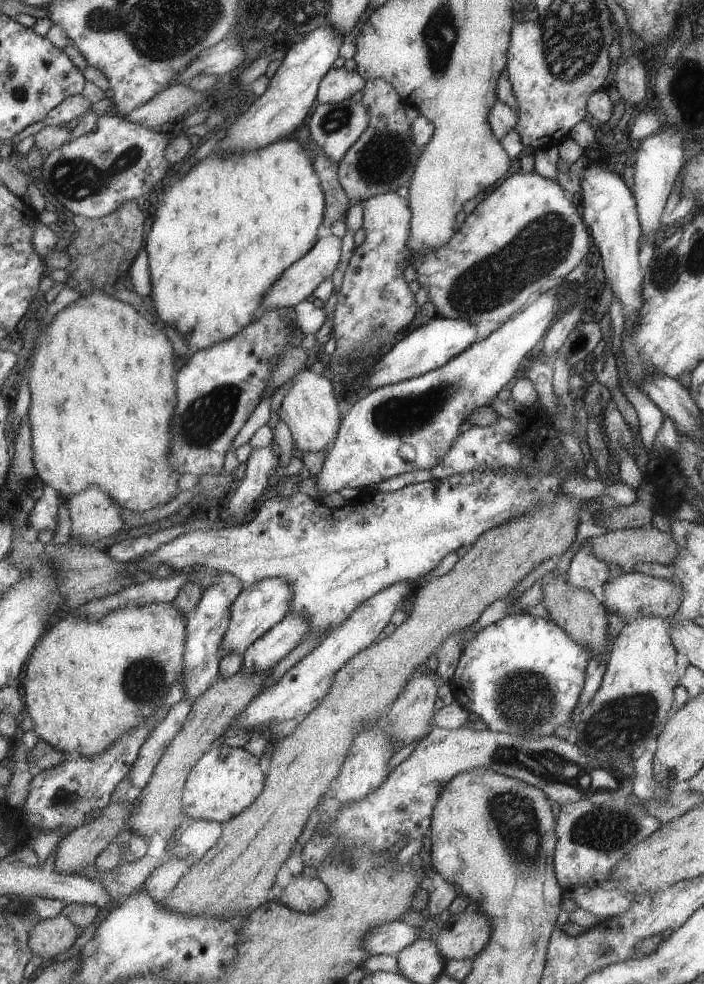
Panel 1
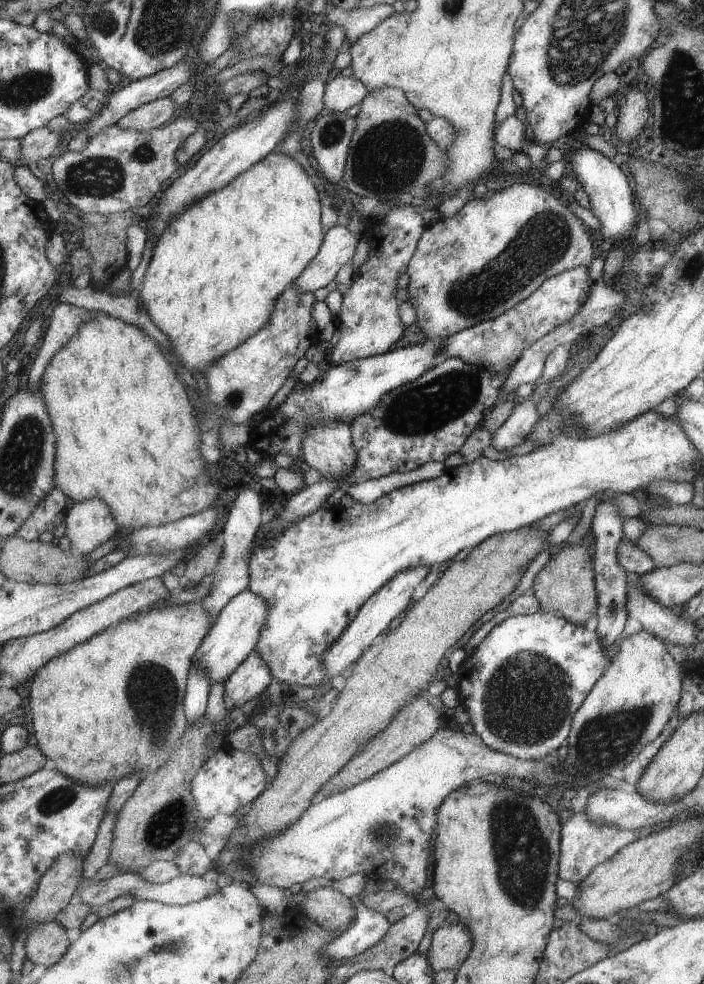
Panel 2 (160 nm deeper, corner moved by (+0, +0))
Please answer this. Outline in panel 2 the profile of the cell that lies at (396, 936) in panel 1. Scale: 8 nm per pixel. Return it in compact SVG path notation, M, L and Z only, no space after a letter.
M359 903L357 911L353 926L322 950L327 957L337 960L351 959L375 946L391 928L392 924L389 924L384 914L372 911L365 903Z

